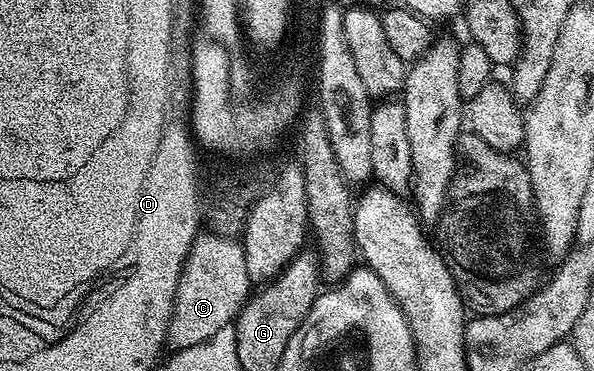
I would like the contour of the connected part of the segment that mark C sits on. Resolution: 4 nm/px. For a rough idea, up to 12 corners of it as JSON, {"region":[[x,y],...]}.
{"region":[[197,236],[165,338],[173,353],[230,326],[253,284],[242,242]]}

